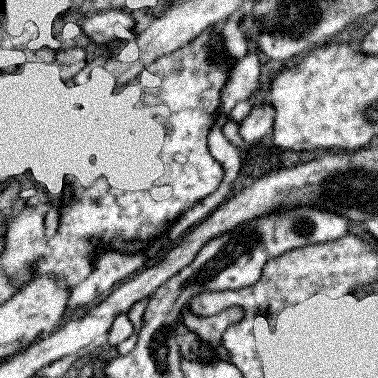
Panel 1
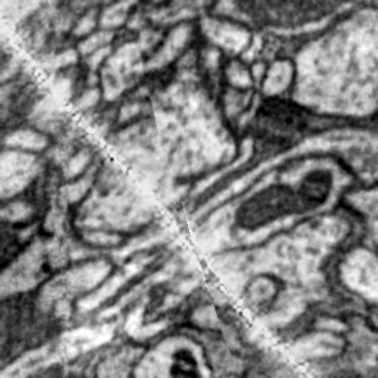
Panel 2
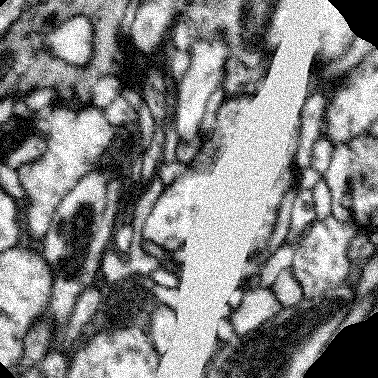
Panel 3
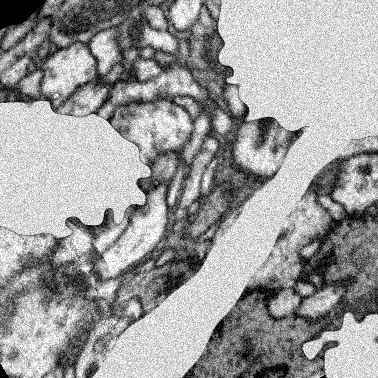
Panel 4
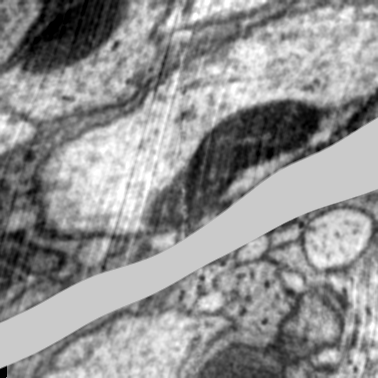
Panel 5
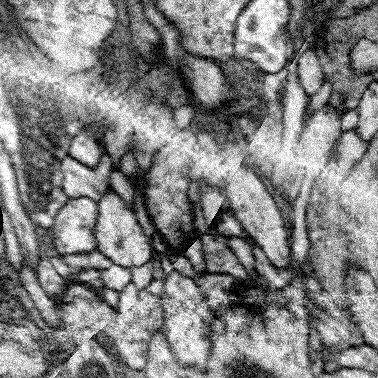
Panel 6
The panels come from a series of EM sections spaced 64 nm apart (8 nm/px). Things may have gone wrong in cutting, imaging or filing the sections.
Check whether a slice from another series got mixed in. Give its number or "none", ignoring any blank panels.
5

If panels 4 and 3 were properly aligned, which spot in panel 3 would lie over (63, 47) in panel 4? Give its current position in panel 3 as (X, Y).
(325, 288)

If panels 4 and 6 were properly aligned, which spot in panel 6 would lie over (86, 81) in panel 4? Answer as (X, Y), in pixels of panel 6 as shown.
(98, 219)

